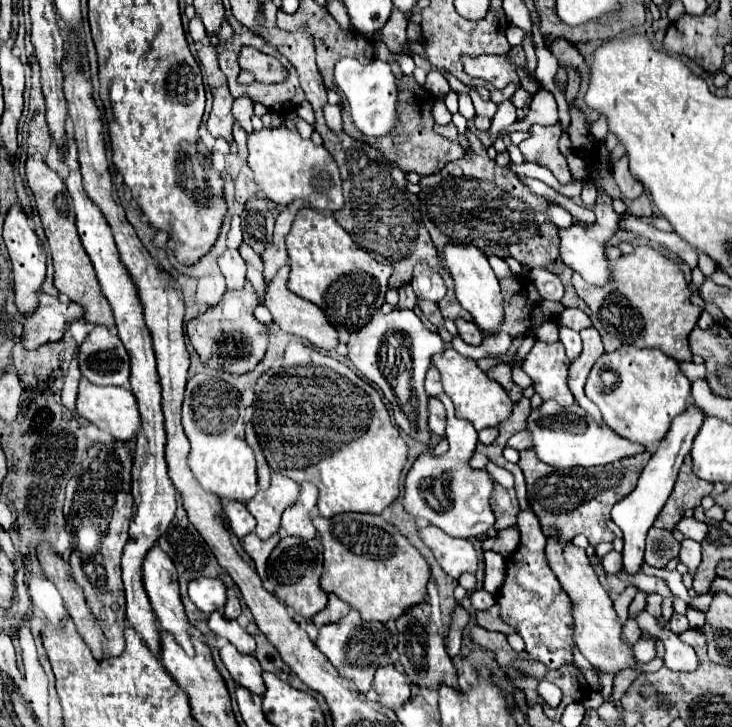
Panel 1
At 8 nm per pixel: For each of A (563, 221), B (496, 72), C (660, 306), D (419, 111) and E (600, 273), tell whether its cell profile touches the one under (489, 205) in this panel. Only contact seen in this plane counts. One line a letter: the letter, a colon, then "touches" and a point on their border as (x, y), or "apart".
A: touches (550, 218)
B: apart
C: touches (579, 295)
D: touches (443, 167)
E: touches (560, 256)

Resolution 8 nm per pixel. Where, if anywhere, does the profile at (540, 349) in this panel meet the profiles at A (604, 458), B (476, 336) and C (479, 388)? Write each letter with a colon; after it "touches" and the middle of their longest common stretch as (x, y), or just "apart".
A: touches (559, 404)
B: apart
C: apart

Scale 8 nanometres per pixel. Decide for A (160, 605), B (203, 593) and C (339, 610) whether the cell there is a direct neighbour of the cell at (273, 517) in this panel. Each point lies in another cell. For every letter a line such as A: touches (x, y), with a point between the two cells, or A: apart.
A: apart
B: apart
C: apart

